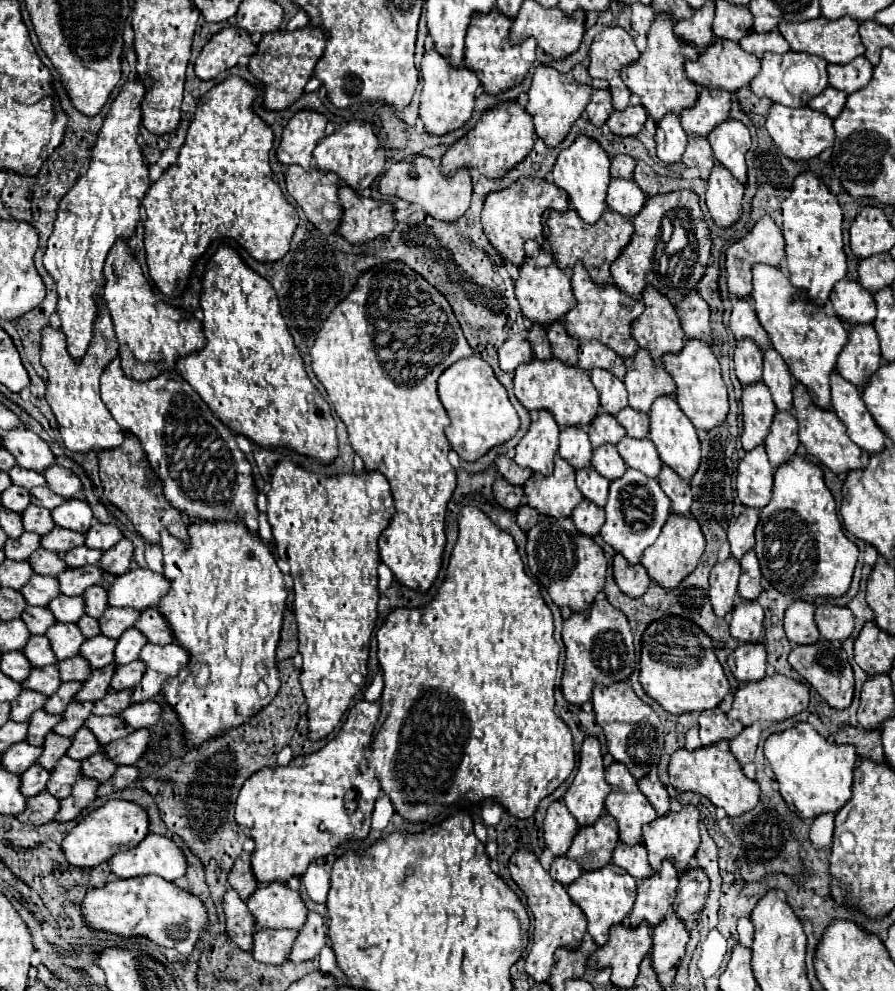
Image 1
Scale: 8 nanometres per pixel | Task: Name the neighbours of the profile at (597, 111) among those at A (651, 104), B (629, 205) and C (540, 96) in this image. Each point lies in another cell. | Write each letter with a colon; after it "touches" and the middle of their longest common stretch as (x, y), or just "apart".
A: apart
B: apart
C: touches (588, 102)

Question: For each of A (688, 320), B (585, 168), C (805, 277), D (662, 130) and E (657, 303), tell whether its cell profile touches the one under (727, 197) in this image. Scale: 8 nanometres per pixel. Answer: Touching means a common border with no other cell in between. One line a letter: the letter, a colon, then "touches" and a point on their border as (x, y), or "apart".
A: apart
B: apart
C: apart
D: apart
E: apart

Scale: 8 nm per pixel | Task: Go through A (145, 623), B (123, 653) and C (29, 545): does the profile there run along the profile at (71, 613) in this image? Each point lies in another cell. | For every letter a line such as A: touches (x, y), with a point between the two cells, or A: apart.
A: apart
B: apart
C: apart

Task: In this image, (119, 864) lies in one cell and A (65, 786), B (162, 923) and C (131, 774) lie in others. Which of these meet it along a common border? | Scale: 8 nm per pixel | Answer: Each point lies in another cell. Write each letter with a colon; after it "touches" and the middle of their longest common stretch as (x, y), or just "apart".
A: apart
B: touches (143, 875)
C: apart

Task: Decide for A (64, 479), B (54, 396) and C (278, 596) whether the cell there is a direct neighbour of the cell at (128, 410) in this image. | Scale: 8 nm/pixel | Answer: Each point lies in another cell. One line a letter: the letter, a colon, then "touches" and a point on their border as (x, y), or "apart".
A: apart
B: touches (103, 401)
C: touches (226, 520)

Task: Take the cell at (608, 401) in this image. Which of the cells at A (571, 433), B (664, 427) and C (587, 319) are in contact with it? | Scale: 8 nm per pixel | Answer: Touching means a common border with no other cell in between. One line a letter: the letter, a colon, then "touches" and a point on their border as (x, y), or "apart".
A: apart
B: apart
C: apart

